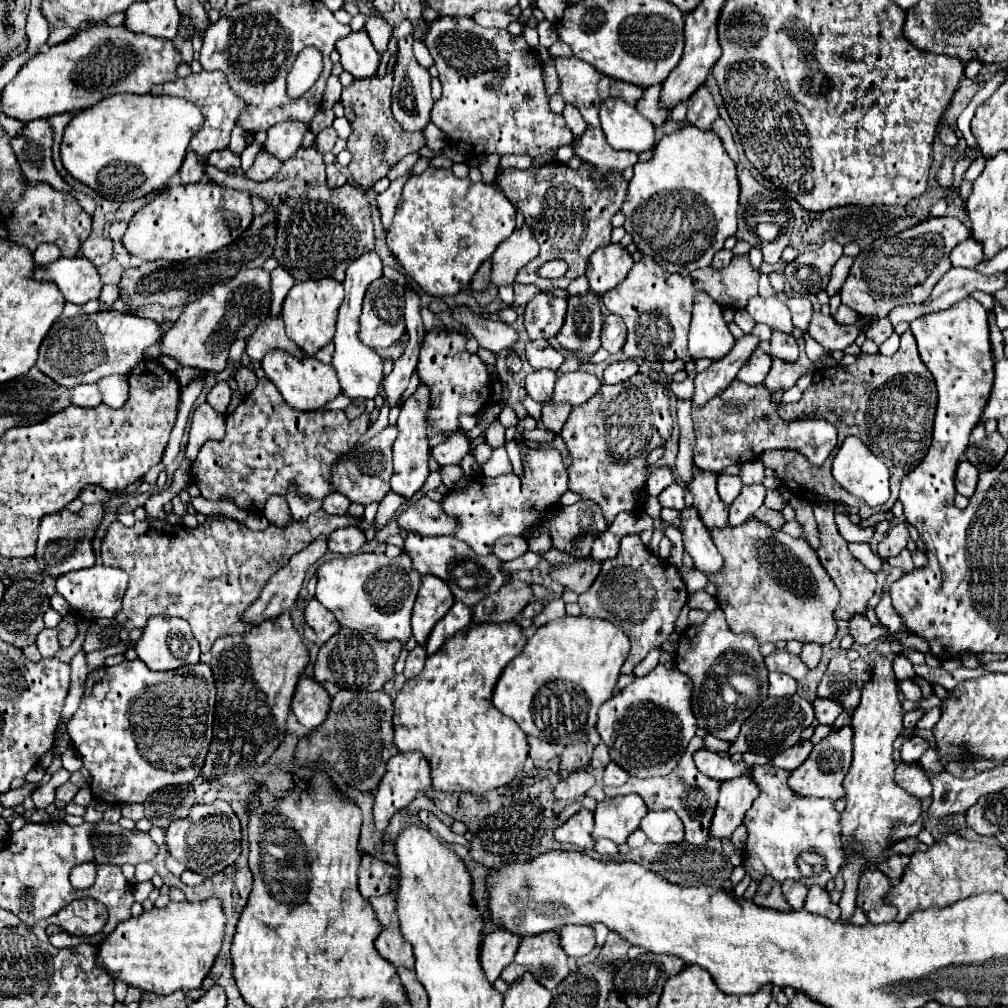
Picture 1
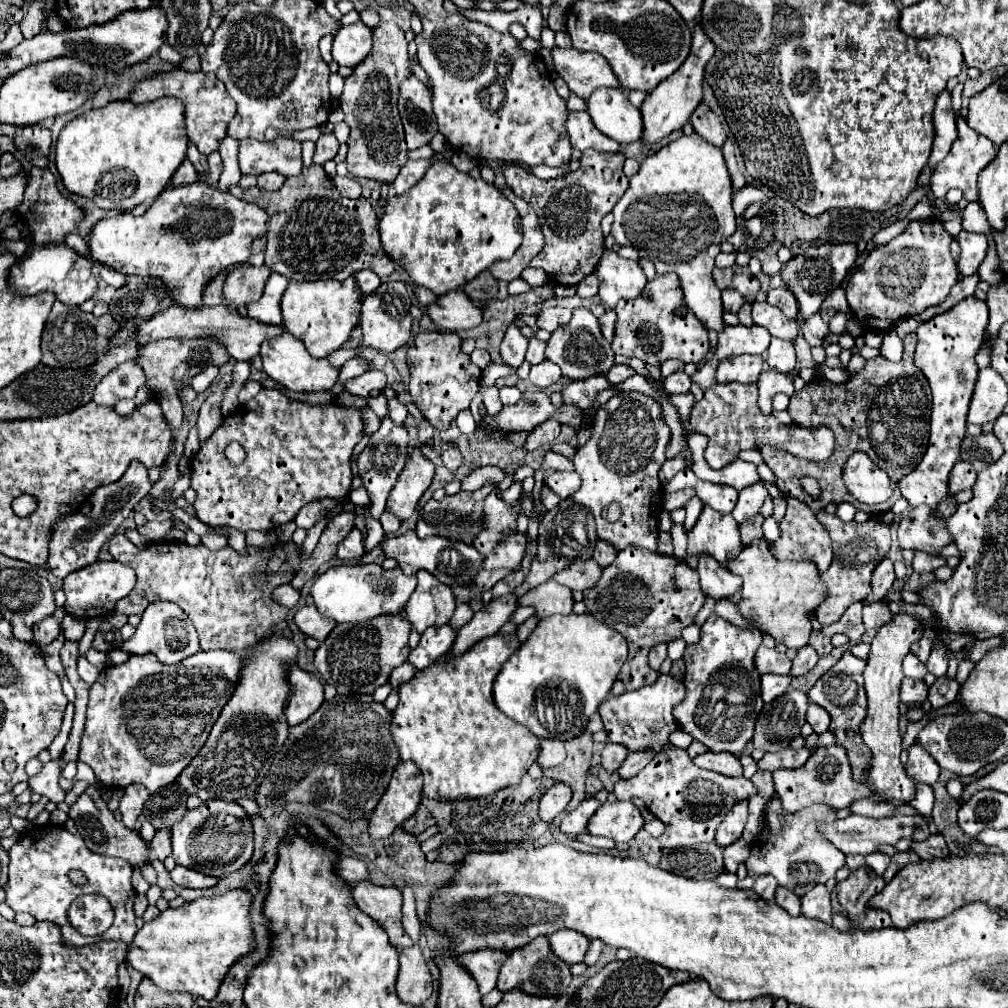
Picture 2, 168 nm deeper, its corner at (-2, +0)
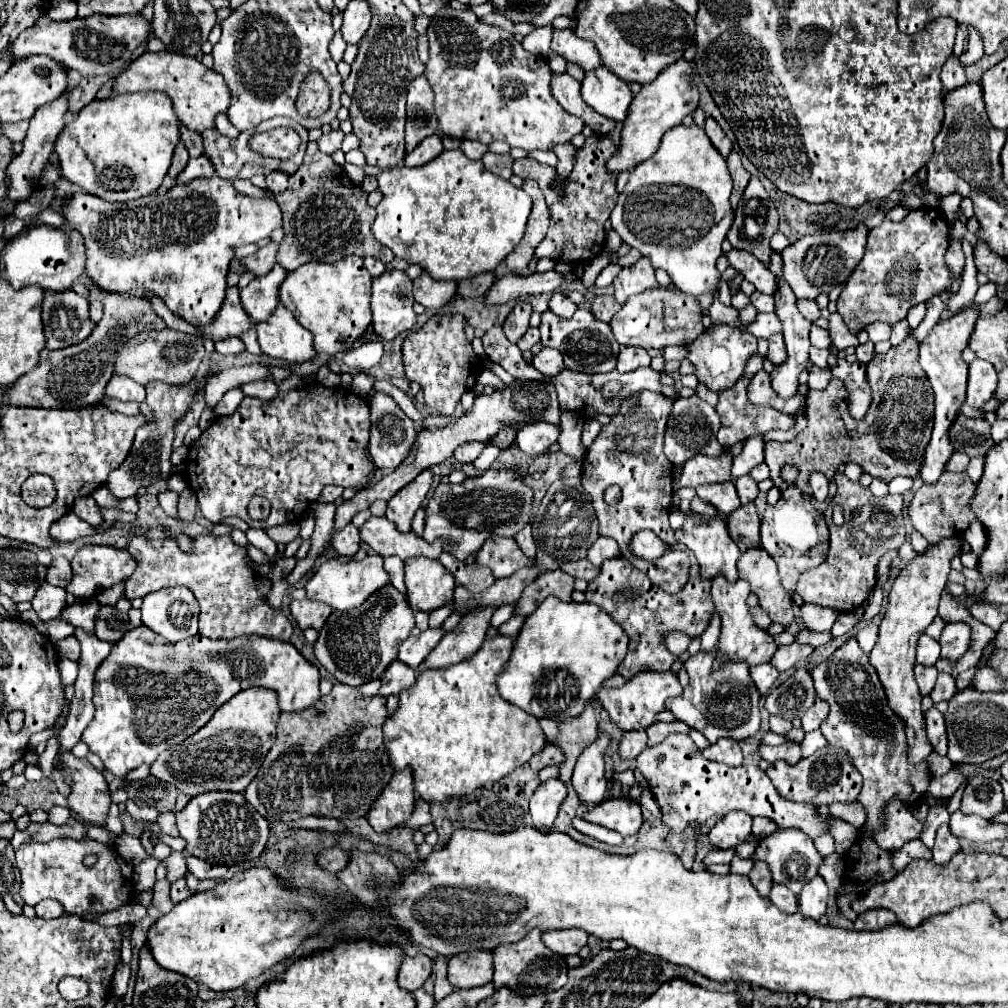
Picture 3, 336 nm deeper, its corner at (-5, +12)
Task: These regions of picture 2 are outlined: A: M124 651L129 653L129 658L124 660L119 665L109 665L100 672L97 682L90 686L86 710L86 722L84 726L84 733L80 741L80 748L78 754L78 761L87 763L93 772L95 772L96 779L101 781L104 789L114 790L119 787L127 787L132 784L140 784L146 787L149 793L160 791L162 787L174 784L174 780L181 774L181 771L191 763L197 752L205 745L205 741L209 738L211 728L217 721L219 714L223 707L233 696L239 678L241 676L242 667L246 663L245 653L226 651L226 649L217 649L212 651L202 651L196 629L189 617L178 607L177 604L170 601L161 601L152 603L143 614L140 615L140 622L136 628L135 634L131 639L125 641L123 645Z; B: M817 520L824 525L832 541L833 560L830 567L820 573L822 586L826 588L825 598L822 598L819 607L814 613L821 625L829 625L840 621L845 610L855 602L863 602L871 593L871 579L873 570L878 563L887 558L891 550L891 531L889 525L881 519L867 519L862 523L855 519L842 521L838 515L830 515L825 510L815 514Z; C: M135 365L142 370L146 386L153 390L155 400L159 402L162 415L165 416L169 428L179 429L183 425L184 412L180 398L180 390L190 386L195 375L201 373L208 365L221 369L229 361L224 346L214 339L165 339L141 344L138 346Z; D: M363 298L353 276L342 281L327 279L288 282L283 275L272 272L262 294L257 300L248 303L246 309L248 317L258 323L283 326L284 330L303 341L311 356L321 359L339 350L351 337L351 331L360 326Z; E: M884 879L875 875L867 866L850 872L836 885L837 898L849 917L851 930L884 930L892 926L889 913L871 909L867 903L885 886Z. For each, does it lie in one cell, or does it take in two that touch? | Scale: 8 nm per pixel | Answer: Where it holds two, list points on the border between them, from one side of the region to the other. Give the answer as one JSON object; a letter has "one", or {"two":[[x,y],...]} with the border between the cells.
{"A":{"two":[[201,651],[199,650],[175,663],[162,662],[152,653],[130,655]]},"B":"one","C":"one","D":{"two":[[289,282],[279,302],[282,325]]},"E":"one"}

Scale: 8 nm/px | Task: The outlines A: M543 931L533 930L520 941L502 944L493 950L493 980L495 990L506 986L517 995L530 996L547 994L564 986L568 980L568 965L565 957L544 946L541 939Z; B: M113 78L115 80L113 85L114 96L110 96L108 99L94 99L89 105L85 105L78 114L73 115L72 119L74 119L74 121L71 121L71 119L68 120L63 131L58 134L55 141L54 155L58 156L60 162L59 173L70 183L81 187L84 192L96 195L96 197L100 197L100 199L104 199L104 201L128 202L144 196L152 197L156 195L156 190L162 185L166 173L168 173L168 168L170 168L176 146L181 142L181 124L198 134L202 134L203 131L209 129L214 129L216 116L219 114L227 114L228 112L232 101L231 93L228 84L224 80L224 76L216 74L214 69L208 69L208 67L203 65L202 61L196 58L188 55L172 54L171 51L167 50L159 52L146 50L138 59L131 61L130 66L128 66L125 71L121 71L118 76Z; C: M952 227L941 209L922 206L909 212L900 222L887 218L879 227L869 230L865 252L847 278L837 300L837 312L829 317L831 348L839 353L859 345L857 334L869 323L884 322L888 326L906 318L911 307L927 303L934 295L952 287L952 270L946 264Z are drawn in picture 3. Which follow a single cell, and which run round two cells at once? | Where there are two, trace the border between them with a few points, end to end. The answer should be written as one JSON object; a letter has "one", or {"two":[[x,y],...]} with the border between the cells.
{"A":"one","B":{"two":[[114,95],[116,93],[145,90],[161,91],[171,101],[176,118],[181,123]]},"C":{"two":[[837,312],[848,328],[856,334]]}}

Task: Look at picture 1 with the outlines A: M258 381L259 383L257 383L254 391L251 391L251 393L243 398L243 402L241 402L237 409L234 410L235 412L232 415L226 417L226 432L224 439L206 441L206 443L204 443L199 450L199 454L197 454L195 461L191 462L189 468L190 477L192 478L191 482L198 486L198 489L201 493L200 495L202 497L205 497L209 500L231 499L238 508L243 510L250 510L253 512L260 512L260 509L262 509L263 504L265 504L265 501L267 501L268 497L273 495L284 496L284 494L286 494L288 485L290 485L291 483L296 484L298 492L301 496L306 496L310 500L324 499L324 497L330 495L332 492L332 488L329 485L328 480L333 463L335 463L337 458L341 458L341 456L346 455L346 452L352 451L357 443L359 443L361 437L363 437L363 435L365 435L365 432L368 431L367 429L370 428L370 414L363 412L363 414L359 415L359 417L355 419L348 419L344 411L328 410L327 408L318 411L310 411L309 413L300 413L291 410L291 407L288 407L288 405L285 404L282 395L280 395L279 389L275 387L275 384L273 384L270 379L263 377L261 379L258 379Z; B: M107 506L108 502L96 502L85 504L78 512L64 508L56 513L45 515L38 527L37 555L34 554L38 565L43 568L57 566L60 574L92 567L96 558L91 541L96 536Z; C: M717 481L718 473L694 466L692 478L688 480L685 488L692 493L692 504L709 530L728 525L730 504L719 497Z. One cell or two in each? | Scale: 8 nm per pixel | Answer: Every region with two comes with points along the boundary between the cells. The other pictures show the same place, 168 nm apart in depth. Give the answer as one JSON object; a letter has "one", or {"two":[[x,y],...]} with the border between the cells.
{"A":"one","B":"one","C":"one"}

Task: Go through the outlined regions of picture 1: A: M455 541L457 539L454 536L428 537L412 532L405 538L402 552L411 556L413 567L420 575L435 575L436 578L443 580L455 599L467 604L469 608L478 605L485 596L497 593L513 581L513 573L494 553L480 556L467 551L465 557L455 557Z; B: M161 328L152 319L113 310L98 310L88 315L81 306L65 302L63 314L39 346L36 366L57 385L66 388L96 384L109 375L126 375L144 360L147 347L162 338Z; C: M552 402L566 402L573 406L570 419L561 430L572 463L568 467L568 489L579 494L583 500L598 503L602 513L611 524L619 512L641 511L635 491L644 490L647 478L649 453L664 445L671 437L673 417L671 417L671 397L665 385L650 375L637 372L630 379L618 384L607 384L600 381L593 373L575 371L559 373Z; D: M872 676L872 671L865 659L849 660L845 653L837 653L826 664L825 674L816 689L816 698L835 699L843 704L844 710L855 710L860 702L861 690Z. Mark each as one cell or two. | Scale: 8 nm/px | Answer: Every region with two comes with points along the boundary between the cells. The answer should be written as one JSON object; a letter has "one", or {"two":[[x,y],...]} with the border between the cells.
{"A":"one","B":"one","C":{"two":[[604,383],[591,398],[573,407]]},"D":"one"}

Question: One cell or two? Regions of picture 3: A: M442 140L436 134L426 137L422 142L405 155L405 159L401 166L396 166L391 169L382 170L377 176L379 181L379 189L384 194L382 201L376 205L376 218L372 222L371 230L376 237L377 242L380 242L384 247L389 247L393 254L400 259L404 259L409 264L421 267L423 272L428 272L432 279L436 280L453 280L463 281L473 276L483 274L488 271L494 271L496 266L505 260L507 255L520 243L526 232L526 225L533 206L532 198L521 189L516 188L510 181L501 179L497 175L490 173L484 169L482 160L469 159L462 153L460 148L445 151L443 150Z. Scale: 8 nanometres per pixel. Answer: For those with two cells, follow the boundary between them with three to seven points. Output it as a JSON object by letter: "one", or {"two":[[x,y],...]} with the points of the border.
{"A":{"two":[[443,150],[424,164],[411,167],[402,165]]}}

